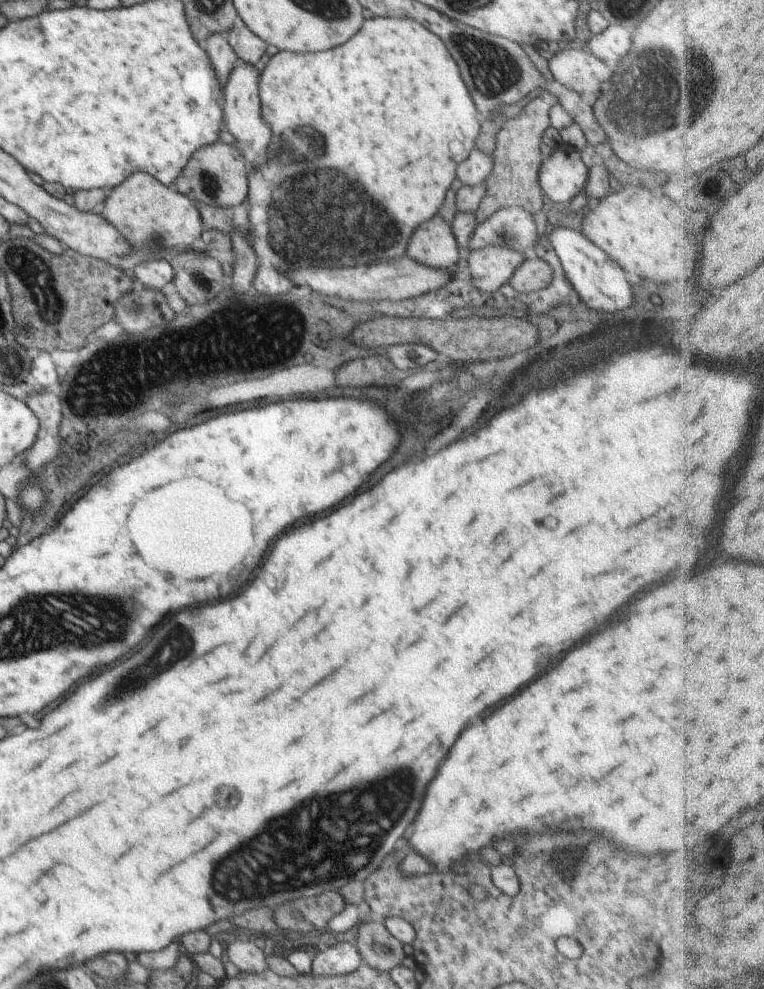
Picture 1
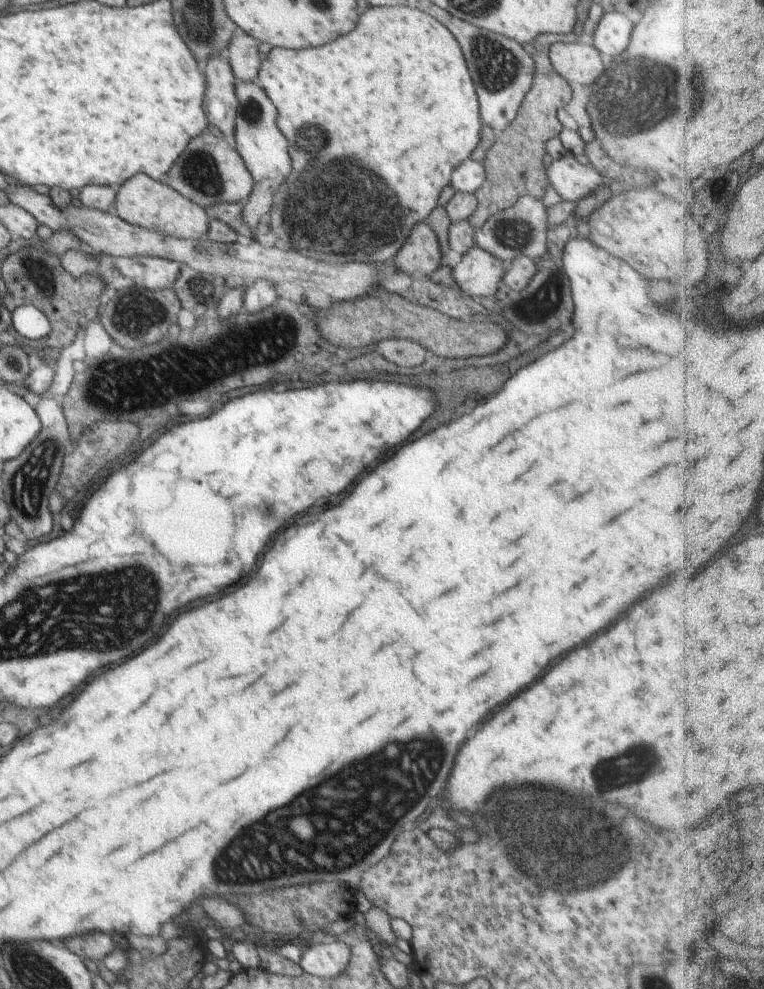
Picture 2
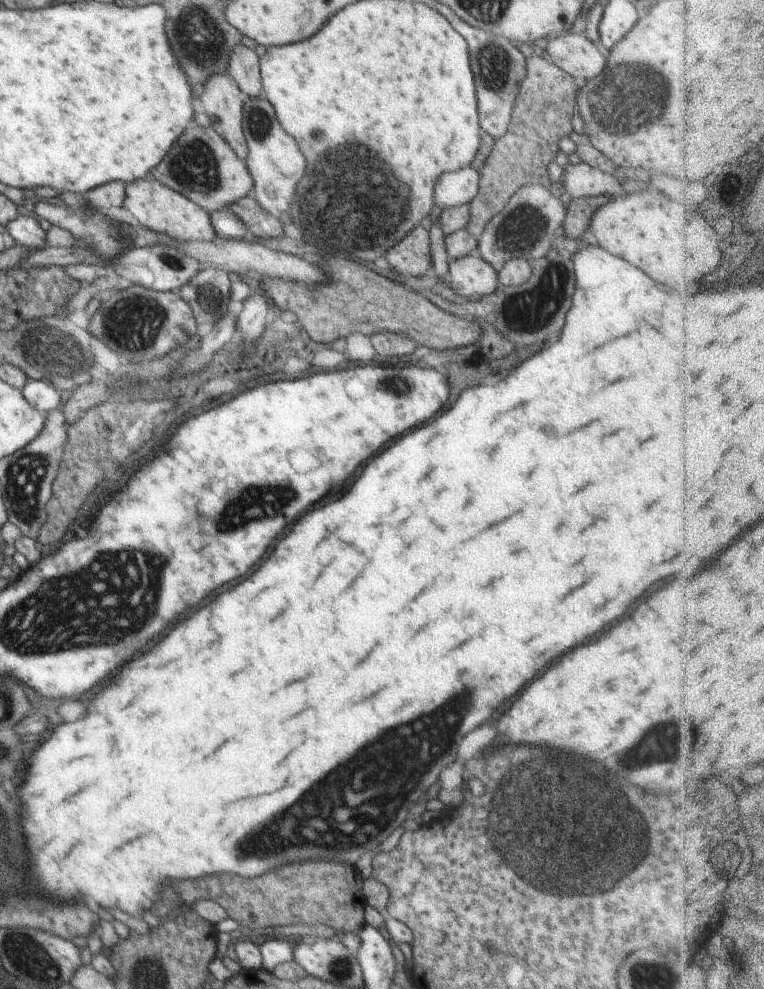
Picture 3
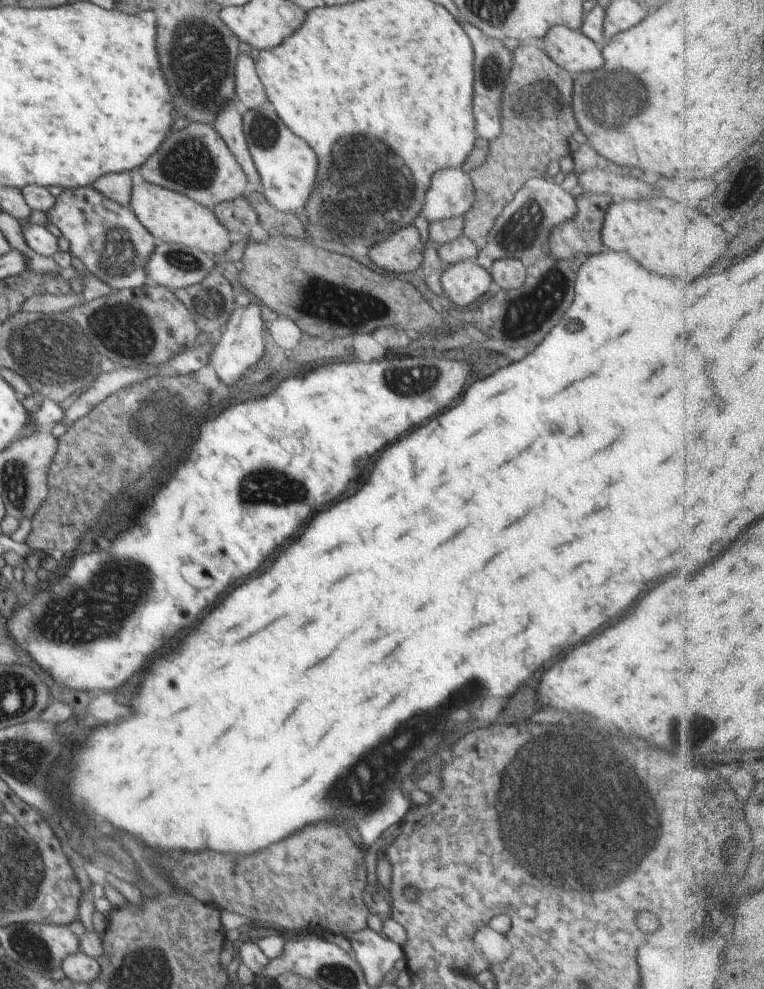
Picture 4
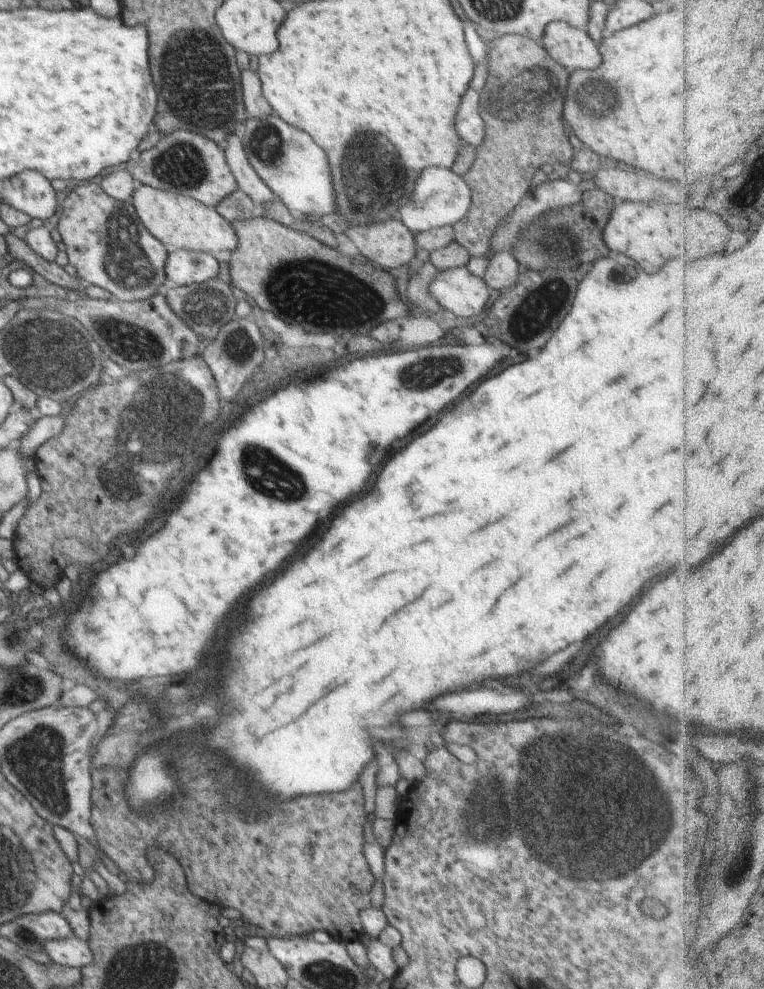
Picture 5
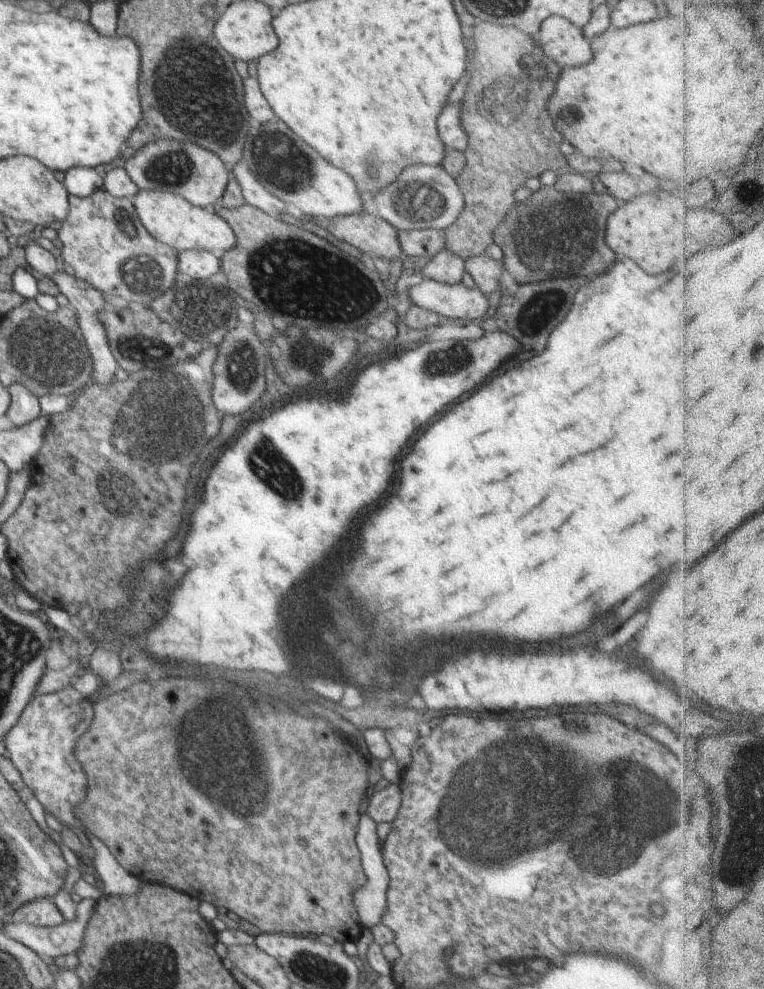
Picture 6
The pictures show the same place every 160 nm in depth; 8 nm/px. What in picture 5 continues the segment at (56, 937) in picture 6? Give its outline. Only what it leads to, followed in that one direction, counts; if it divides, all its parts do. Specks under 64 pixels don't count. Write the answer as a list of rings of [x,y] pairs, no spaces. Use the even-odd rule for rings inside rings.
[[[74,935],[59,941],[47,941],[43,950],[54,963],[62,966],[81,969],[93,962],[88,943]]]

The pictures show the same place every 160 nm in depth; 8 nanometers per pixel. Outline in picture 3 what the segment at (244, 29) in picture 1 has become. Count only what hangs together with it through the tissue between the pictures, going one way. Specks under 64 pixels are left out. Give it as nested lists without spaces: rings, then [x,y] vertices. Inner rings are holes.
[[[242,43],[231,50],[227,72],[236,81],[244,96],[264,96],[259,69],[259,57],[256,51]]]

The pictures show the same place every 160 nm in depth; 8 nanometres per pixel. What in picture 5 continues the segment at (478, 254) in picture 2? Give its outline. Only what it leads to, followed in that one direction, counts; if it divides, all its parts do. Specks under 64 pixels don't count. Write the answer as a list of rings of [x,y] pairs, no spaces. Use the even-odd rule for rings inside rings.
[[[454,267],[445,271],[439,271],[436,279],[430,285],[430,294],[444,309],[454,313],[457,317],[471,319],[478,316],[486,302],[488,302],[488,285],[483,278],[471,273],[467,267]]]

